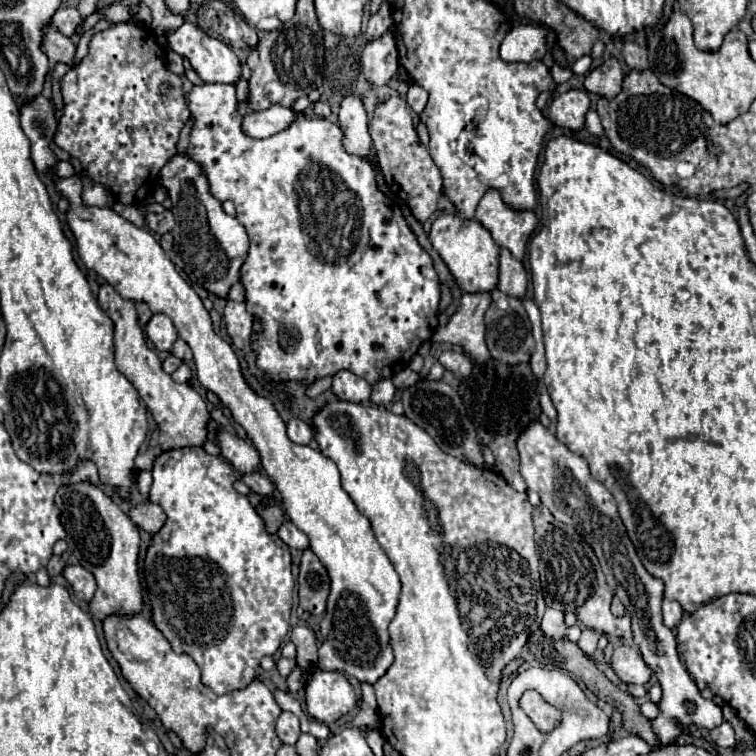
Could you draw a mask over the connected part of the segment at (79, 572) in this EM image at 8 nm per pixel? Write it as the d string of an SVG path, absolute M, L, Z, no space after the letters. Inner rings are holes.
M66 565L62 575L72 585L72 591L78 599L90 601L90 597L94 595L94 589L96 589L96 581L90 571L86 571L82 565Z

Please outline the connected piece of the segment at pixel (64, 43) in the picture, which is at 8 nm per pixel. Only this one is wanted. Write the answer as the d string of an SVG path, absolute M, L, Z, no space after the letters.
M46 29L46 41L44 41L44 51L50 57L52 63L66 63L74 65L74 55L76 55L76 45L72 43L70 37L62 35L56 29Z

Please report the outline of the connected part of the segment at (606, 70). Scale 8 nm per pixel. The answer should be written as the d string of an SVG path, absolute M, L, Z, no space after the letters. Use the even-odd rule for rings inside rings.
M612 57L588 73L588 77L584 79L584 87L588 93L596 93L604 99L612 99L620 93L622 79L624 73L620 69L620 63Z

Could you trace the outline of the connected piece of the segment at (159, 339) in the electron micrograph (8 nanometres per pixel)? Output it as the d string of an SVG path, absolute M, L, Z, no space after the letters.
M156 313L148 321L148 325L146 325L144 331L146 331L148 339L154 343L154 347L158 351L170 351L172 345L174 345L174 341L178 339L176 329L174 329L174 323L164 313Z

